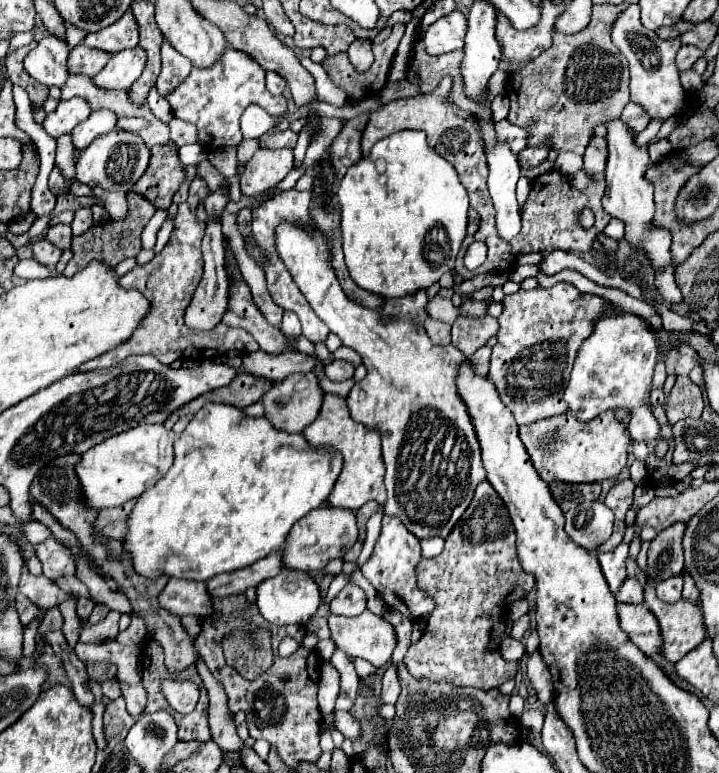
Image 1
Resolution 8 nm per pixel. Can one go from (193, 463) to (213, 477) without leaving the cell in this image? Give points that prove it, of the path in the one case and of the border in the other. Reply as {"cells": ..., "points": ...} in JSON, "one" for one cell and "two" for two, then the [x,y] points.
{"cells":"one","points":[[212,486]]}

